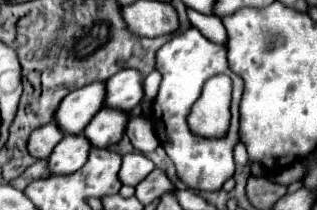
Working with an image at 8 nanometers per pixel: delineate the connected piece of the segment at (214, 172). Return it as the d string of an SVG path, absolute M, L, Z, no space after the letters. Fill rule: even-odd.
M191 28L187 32L181 32L173 36L161 50L157 52L157 70L163 76L161 88L157 98L151 104L151 120L153 128L161 140L161 146L165 148L167 156L177 166L179 178L193 190L221 190L223 182L233 176L235 162L233 162L233 148L239 142L239 102L243 92L241 78L229 68L227 62L227 48L209 42L199 30ZM215 74L227 74L233 80L233 98L231 98L231 130L227 138L221 140L207 140L195 136L187 126L187 116L193 106L193 102L199 98L201 88L205 80L209 80Z

